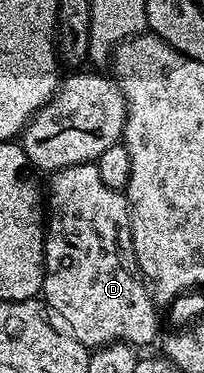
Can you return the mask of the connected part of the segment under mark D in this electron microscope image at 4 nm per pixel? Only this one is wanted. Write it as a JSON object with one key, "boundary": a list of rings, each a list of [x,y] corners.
{"boundary":[[[94,163],[86,165],[70,165],[64,169],[56,169],[50,174],[51,186],[45,189],[45,236],[43,239],[43,288],[41,290],[42,300],[46,308],[56,313],[65,324],[68,325],[70,336],[75,337],[83,345],[88,347],[102,347],[116,343],[126,343],[132,347],[147,345],[151,340],[158,338],[161,333],[159,329],[159,317],[155,314],[157,308],[153,300],[153,294],[145,284],[145,278],[139,271],[139,264],[135,258],[135,252],[131,246],[131,207],[127,203],[126,196],[118,189],[105,187],[101,183],[101,175]]]}

